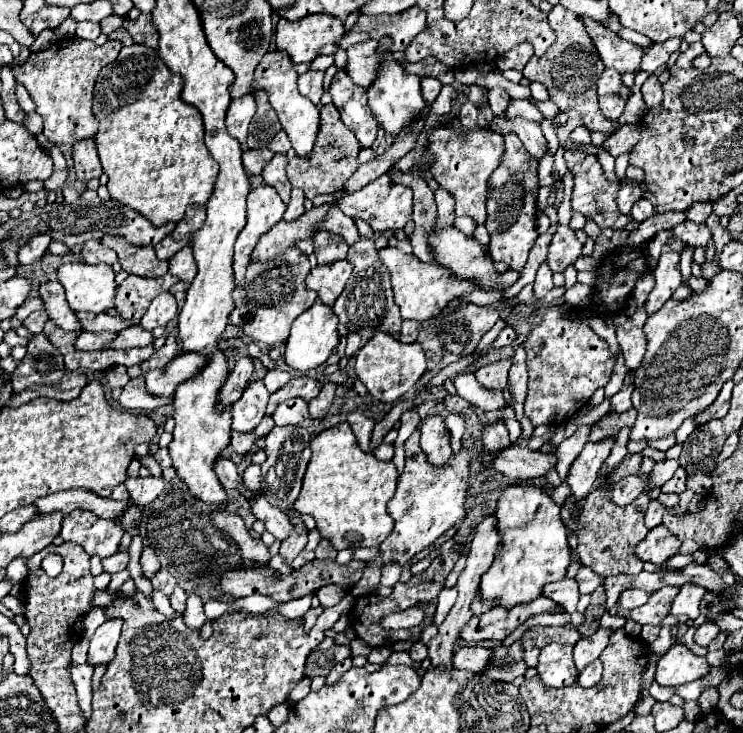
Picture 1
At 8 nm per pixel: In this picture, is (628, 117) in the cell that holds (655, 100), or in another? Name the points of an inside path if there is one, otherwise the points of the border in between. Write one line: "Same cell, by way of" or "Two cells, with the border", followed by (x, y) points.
Two cells, with the border (647, 109), (646, 103), (644, 102), (644, 96), (641, 91), (642, 86), (644, 82), (648, 80), (648, 76), (650, 76), (650, 73)

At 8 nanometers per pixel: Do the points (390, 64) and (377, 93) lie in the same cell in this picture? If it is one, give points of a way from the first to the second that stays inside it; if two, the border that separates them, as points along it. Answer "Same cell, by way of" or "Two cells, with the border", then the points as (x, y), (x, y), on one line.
Same cell, by way of (376, 92)

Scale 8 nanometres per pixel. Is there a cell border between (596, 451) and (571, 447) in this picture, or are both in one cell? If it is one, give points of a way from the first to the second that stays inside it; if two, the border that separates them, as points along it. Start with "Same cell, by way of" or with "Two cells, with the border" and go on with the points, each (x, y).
Two cells, with the border (566, 481), (572, 464), (589, 441)

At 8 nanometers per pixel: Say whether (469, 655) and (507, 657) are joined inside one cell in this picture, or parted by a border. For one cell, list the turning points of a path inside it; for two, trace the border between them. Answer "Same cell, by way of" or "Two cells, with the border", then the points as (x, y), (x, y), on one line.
Two cells, with the border (484, 673), (491, 666), (493, 652), (491, 651), (490, 646)

